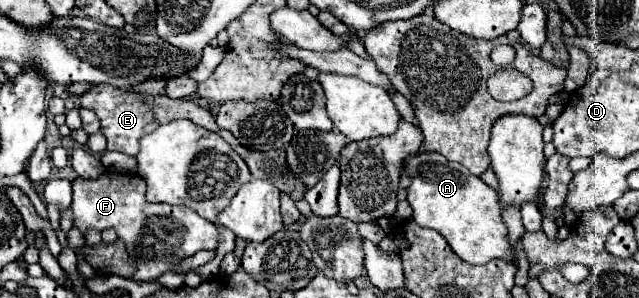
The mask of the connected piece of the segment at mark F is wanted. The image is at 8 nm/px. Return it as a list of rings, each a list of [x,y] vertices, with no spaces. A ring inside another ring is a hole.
[[[106,171],[98,179],[78,177],[74,189],[74,227],[82,233],[88,229],[116,229],[118,237],[126,243],[128,253],[138,263],[134,281],[152,281],[164,271],[170,271],[180,259],[194,255],[200,249],[218,247],[218,229],[214,223],[200,217],[188,207],[170,207],[164,203],[146,201],[146,181],[136,173]]]

